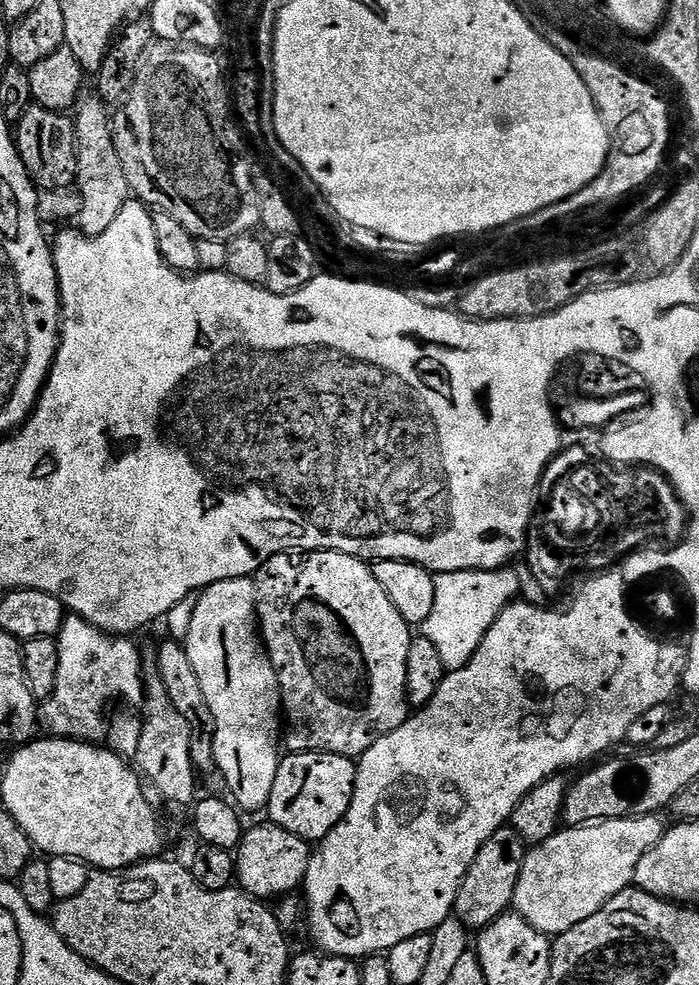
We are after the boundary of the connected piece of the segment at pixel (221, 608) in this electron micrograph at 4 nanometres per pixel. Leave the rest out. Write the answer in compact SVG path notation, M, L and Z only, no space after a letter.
M246 576L214 582L195 600L192 617L188 620L188 633L182 636L182 643L190 666L194 666L194 674L198 674L198 682L202 682L202 694L212 715L211 727L216 727L212 736L212 756L216 759L217 770L224 775L227 795L245 813L256 812L259 808L261 811L267 809L282 759L282 705L278 674L268 657L256 614L256 585Z

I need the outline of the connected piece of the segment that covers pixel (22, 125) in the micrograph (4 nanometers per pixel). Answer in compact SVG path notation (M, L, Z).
M33 103L15 125L14 139L33 184L41 189L75 185L80 147L76 141L76 121L71 115Z

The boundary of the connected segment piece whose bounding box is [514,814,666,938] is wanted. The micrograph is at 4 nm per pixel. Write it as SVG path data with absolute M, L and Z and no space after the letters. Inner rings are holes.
M659 815L627 816L621 820L601 820L595 824L564 826L538 845L529 847L524 854L522 874L518 878L515 911L519 912L534 930L543 932L549 938L561 936L570 926L586 922L590 914L598 914L611 896L617 896L623 888L629 887L636 879L636 867L642 862L642 854L649 852L666 831L666 824Z

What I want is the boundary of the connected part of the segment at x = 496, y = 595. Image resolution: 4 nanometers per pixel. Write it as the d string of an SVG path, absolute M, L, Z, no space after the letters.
M511 567L466 570L465 572L441 572L435 577L435 581L434 610L430 610L430 618L426 618L426 622L422 625L422 634L426 638L430 638L430 642L434 642L438 654L442 657L445 669L464 668L472 661L472 656L479 650L490 626L494 626L494 622L500 617L502 610L520 596L518 574Z

